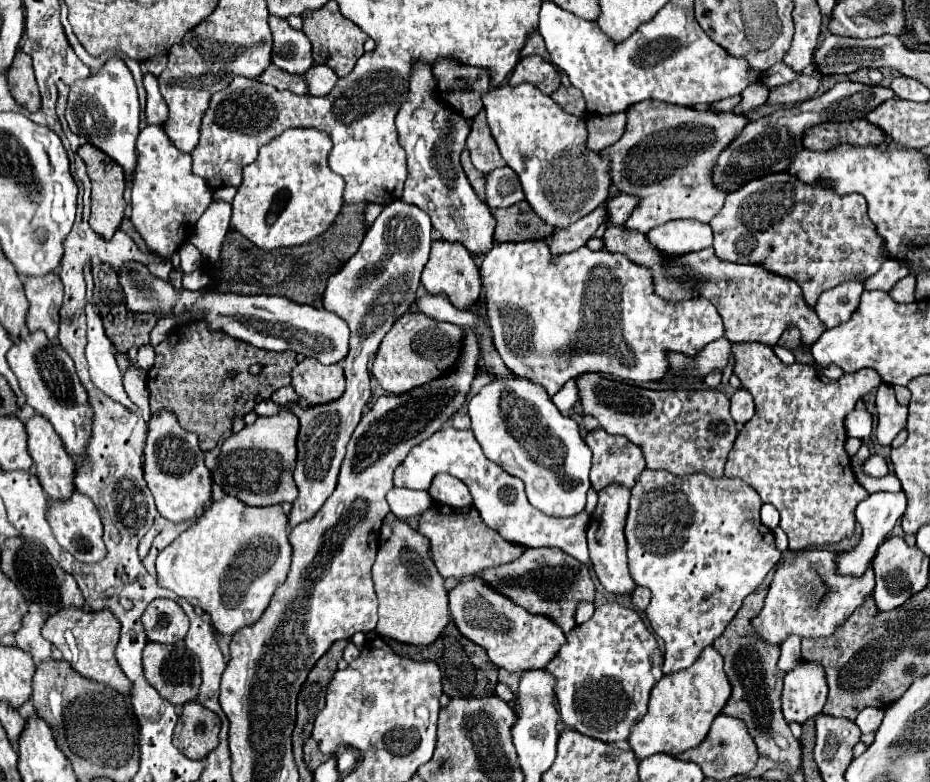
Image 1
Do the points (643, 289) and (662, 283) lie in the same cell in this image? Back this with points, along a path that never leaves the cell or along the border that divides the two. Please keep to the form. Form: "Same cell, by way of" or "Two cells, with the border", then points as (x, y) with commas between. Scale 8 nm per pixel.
Two cells, with the border (606, 250), (622, 254), (631, 262), (648, 268), (652, 274), (653, 290), (663, 300), (677, 303), (684, 302), (685, 300), (705, 299), (713, 305)

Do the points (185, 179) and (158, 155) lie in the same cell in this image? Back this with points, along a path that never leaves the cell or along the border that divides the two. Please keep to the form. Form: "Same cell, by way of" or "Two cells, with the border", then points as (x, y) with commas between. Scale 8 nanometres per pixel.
Same cell, by way of (168, 168)

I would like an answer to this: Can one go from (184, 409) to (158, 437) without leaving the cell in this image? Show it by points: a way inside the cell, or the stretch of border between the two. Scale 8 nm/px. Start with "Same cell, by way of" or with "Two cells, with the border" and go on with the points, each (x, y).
Two cells, with the border (153, 415), (160, 411), (174, 413), (181, 428), (198, 436), (199, 446), (204, 452)

